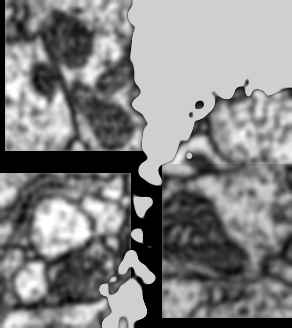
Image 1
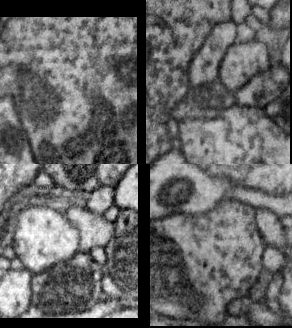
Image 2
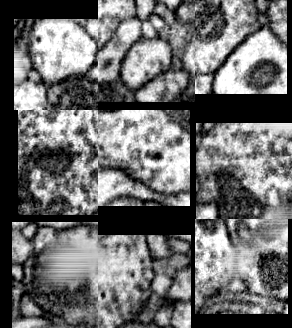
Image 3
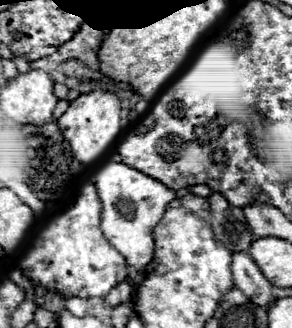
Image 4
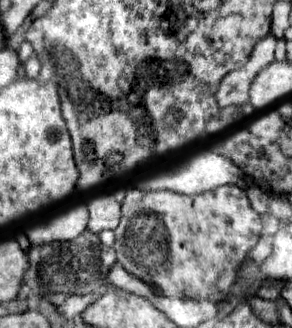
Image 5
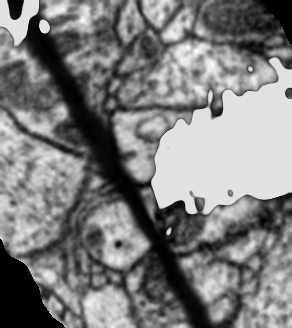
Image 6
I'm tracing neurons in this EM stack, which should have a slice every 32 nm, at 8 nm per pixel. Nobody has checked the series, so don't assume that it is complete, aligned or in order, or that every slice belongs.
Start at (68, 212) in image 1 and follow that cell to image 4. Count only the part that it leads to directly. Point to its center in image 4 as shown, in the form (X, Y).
(92, 124)

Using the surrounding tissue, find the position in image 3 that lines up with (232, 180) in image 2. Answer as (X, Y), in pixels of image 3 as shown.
(122, 176)

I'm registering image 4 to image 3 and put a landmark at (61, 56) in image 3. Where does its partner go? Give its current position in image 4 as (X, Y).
(83, 129)

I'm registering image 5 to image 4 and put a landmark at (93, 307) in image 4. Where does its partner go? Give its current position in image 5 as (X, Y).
(269, 234)

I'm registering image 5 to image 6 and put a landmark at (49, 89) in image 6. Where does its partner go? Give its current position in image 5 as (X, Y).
(96, 99)

